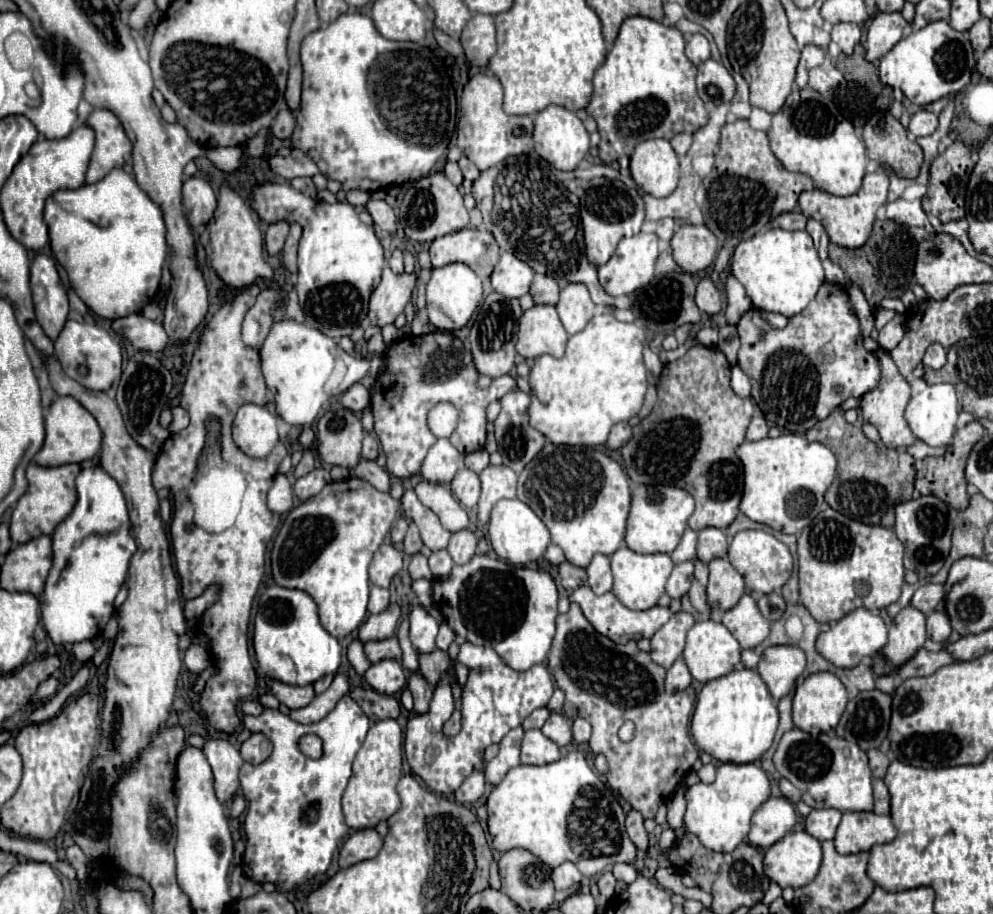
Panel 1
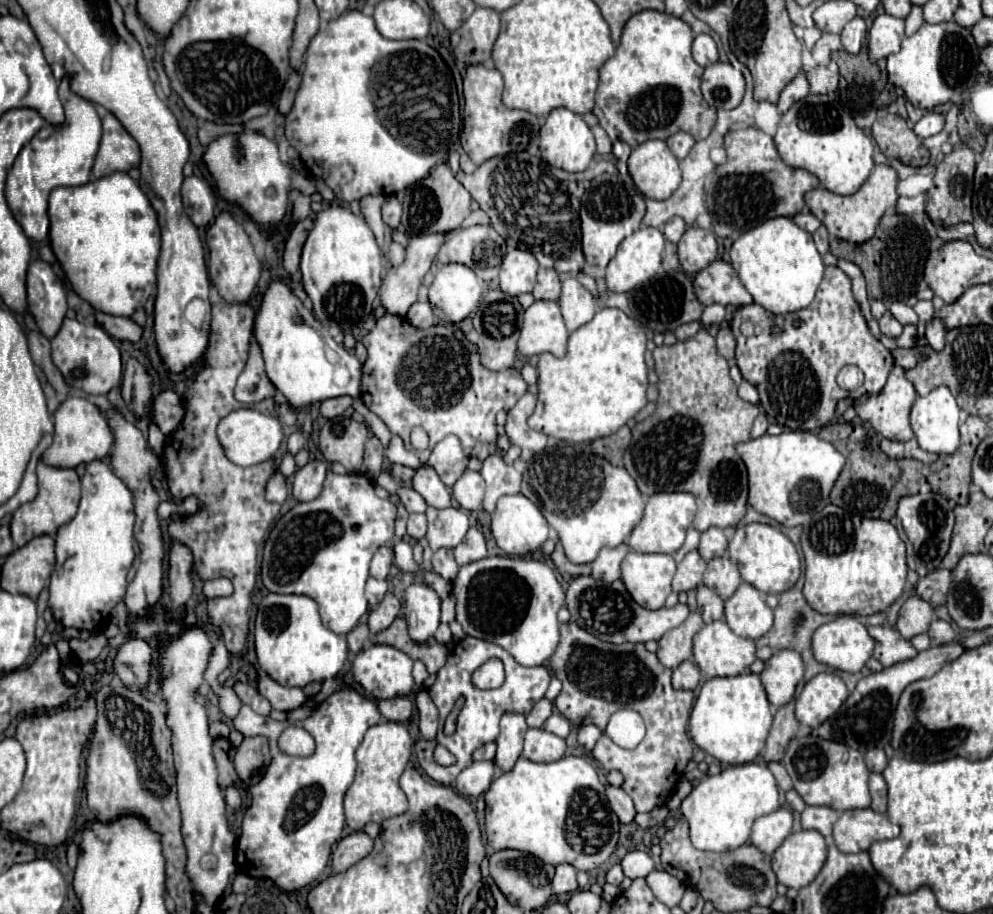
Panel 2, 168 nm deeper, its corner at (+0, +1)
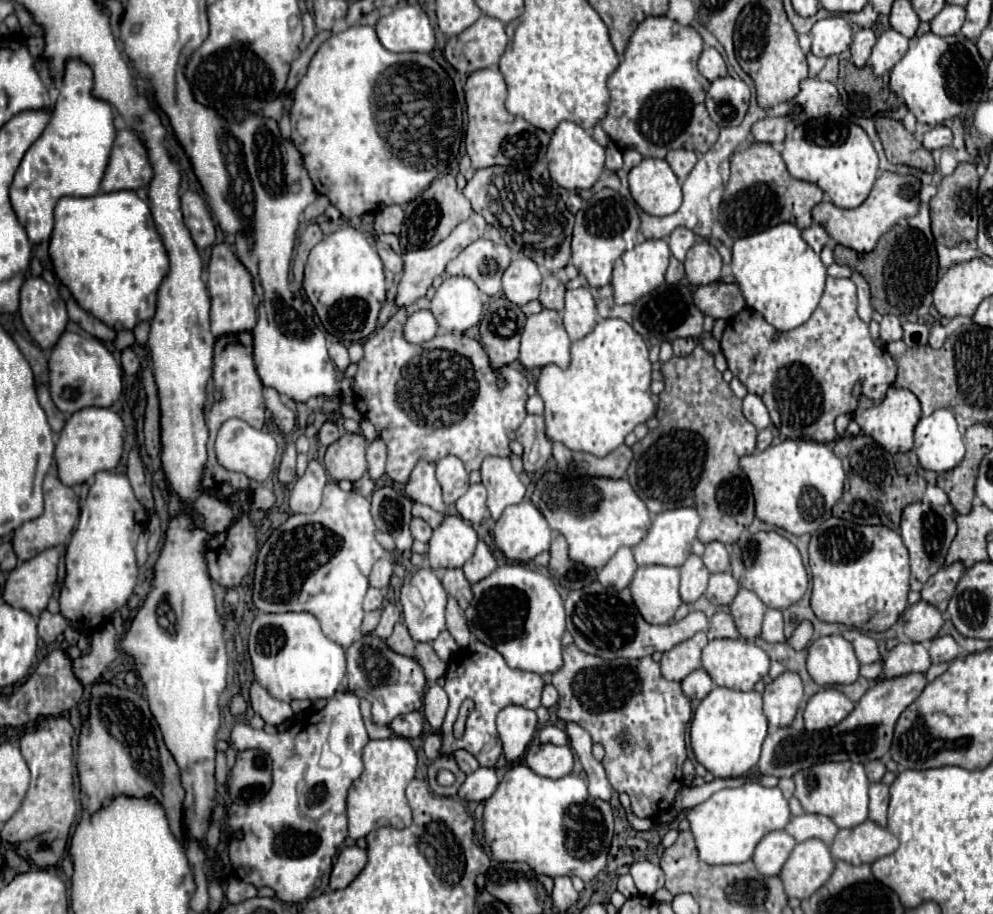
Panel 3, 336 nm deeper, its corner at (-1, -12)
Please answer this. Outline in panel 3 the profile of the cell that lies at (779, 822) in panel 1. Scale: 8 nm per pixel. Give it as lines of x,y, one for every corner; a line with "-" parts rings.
785,830
769,832
755,848
753,862
761,876
779,876
785,860
789,858
791,850
795,848
793,836
789,836

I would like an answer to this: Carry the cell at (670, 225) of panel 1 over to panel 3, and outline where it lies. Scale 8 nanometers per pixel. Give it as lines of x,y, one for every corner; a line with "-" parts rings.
675,228
669,236
669,248
671,248
671,254
677,258
677,260
685,260
685,254
687,250
695,244
697,236
689,230
689,228

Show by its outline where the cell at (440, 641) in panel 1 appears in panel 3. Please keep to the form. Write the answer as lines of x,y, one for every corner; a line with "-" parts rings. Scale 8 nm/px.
443,630
443,632
437,636
437,640
433,642
433,648
435,648
437,656
447,662
447,660
457,652
457,642
453,640
453,636
451,636
447,630

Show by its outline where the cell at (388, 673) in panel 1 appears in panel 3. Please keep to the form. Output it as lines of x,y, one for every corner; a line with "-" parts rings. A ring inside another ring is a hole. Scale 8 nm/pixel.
367,634
367,636
361,636
361,638
357,638
357,640
347,648
347,678
349,678
349,690
351,690
355,696
359,696
359,698
363,696
363,698
367,698
367,700
371,702
371,718
373,718
373,722
375,722
377,726
389,726
393,718
397,718
397,716
401,716
401,714
409,714
409,712
413,712
413,710
421,710
421,708
423,708
423,696
425,696
425,690
427,690
427,680
425,680
425,674
423,674
421,664
417,664
417,660
413,660
413,658
409,658
409,656
401,656
401,654
393,652
393,650
385,644
385,640
377,638
375,634
-
361,638
371,638
371,640
369,640
367,646
361,646

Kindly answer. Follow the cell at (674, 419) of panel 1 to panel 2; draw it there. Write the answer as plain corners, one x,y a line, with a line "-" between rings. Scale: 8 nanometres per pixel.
700,329
690,339
676,341
672,347
656,347
652,355
656,361
660,395
656,401
656,411
648,419
636,423
636,427
632,429
632,443
624,453
624,467
632,475
644,497
672,489
692,493
698,503
698,513
692,521
694,529
706,531
712,525
722,529
734,527
746,515
748,499
746,467
736,453
736,443
750,439
750,429
760,409
738,397
738,387
730,379
728,361
718,353
716,341
708,335
706,329

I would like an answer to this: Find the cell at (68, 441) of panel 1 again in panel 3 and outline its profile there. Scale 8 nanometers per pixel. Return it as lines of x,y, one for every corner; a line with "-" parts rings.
83,408
75,412
55,446
55,460
59,468
59,480
65,486
77,486
87,482
99,470
113,470
123,454
123,420
109,408

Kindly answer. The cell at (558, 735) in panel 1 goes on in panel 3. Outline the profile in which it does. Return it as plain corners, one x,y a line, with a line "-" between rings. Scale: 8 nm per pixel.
545,726
539,730
539,740
545,744
545,742
551,742
551,744
569,744
569,738
567,734
557,728
557,726

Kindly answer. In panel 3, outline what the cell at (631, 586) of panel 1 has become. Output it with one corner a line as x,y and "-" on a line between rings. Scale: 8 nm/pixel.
639,566
631,582
639,614
649,624
667,624
683,604
679,596
679,570
669,566

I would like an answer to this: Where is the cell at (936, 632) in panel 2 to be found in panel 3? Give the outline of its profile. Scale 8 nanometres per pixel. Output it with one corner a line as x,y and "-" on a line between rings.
937,636
929,642
929,656
933,664
951,662
959,654
959,646
951,636

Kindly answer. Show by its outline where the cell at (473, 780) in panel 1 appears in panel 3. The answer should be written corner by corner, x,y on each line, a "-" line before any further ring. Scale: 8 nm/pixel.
479,768
465,778
465,782
459,788
459,798
483,802
495,792
497,784
499,780
495,774
495,768

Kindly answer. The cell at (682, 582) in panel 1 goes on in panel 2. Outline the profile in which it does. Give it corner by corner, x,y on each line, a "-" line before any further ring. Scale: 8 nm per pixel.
690,551
690,553
678,563
678,571
676,571
674,581
672,581
672,591
674,591
674,593
682,593
682,591
696,589
696,585
702,581
704,567
706,567
706,561
700,559
698,551

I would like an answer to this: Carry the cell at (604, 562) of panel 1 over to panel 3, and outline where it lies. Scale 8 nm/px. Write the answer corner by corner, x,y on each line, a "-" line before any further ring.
619,548
617,554
597,572
597,580
603,586
613,586
621,590
631,584
635,570
637,570
637,564
633,560
631,548

